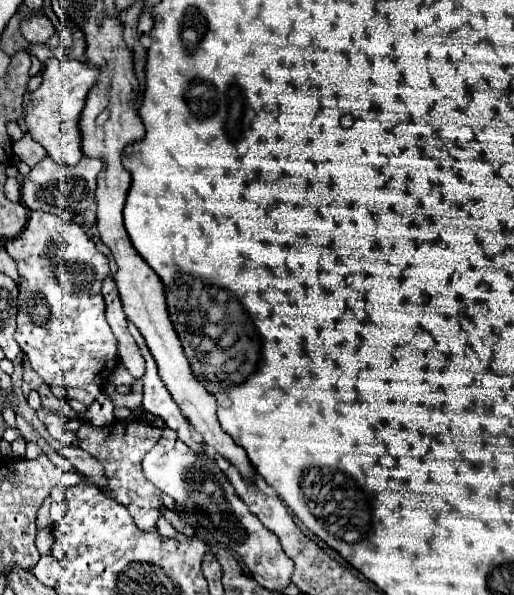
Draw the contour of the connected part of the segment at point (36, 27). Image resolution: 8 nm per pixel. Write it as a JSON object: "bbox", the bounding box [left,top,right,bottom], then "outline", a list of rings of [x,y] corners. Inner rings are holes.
{"bbox":[20,16,56,44],"outline":[[[30,16],[30,18],[26,18],[26,20],[20,24],[20,30],[22,30],[22,36],[24,36],[30,44],[48,42],[48,40],[56,34],[52,20],[46,18],[46,16]]]}

